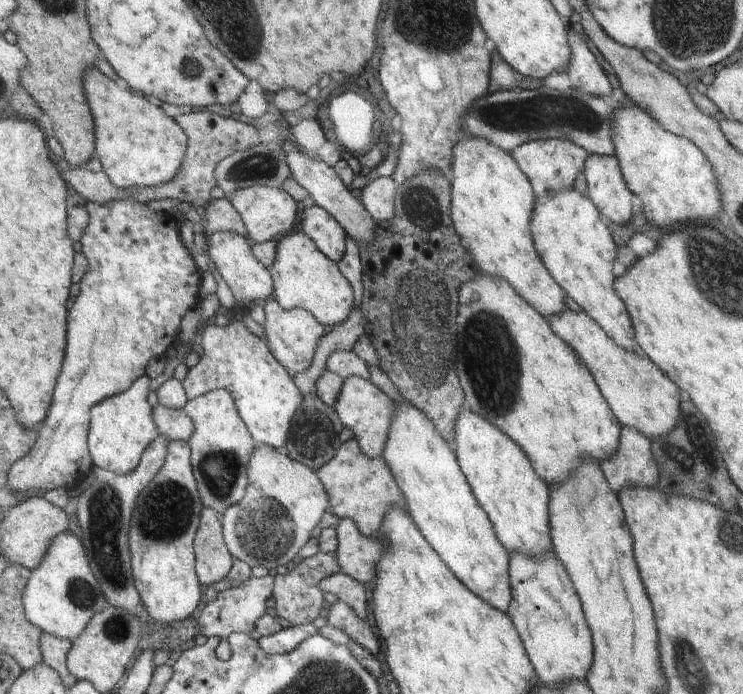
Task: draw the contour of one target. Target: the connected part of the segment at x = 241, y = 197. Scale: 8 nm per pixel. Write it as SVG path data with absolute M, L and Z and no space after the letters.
M255 185L252 187L240 188L232 194L229 202L244 222L247 236L250 236L254 243L269 242L273 239L282 238L282 234L286 234L294 222L296 222L296 214L298 214L298 204L290 198L290 194L284 189L271 188L263 185Z

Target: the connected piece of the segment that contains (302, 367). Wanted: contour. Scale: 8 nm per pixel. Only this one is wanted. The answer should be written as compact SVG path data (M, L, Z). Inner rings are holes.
M273 298L266 301L264 311L266 312L264 332L268 337L268 344L273 349L274 356L282 365L290 368L290 372L301 374L309 371L313 364L313 358L317 354L317 348L325 337L324 326L305 309L284 309Z

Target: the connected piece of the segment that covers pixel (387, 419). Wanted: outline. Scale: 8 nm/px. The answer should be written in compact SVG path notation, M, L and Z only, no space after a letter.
M350 376L344 381L340 396L334 404L340 421L349 428L361 444L362 453L368 457L379 458L384 456L386 444L389 442L391 428L396 419L397 406L371 380L364 380L360 376Z

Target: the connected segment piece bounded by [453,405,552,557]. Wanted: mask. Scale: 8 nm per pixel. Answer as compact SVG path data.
M465 406L456 422L456 448L462 472L477 500L489 515L497 536L508 551L548 555L552 548L548 520L548 488L528 462L525 449L497 425Z

